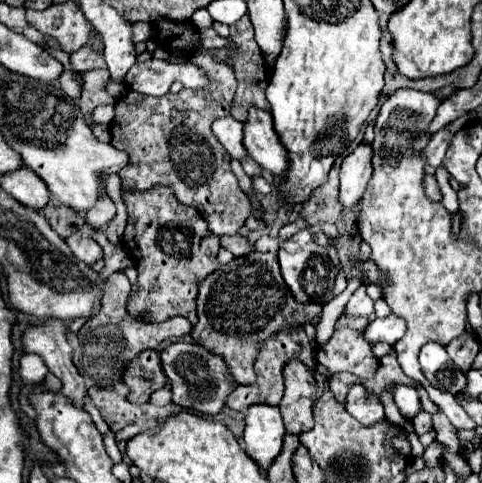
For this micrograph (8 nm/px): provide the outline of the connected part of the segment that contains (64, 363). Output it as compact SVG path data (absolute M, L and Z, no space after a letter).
M48 318L46 322L36 322L28 326L22 336L22 352L40 354L50 372L62 378L62 394L72 398L74 404L82 406L86 384L72 364L72 346L66 340L66 324L62 320Z

